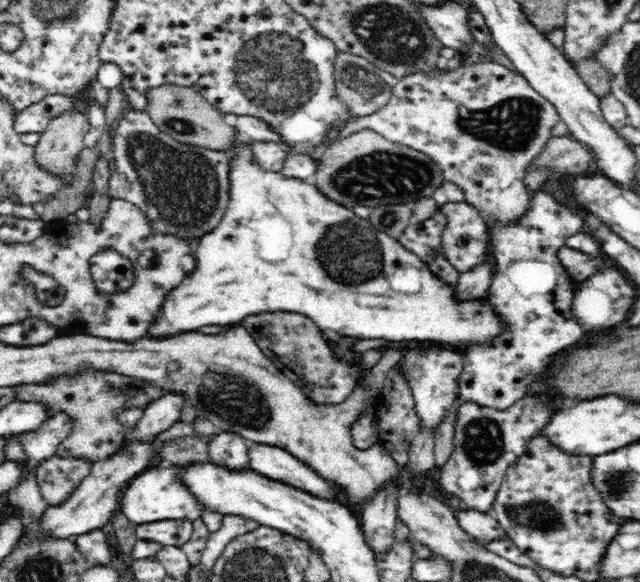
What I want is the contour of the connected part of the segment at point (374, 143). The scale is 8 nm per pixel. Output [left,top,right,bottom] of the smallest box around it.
[312,129,445,208]

